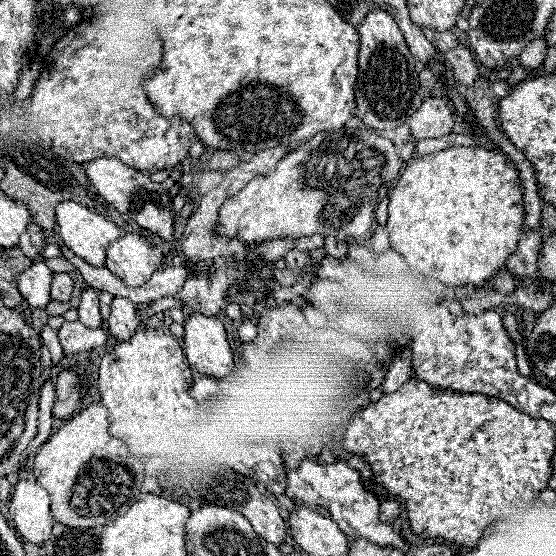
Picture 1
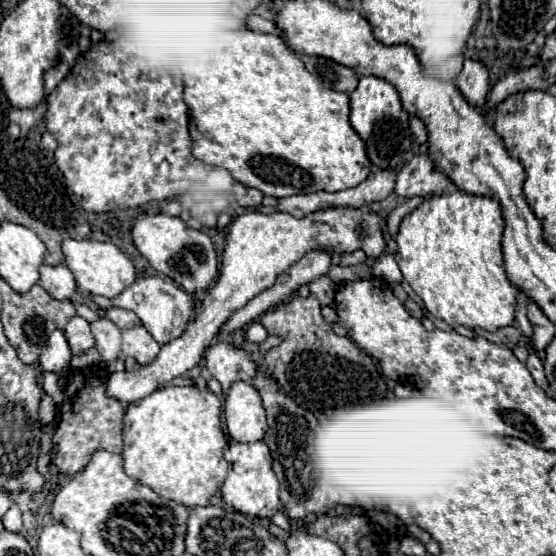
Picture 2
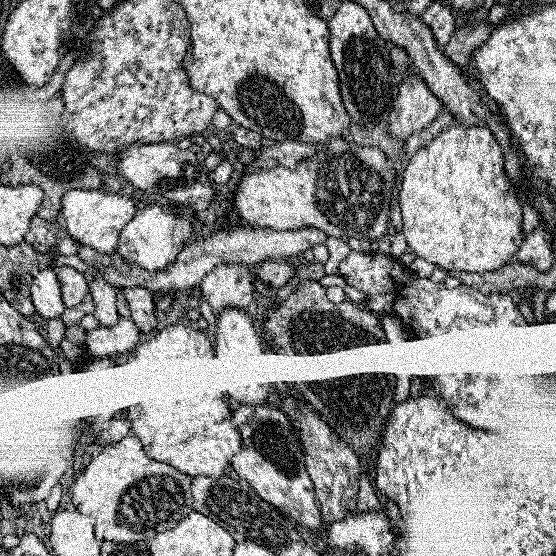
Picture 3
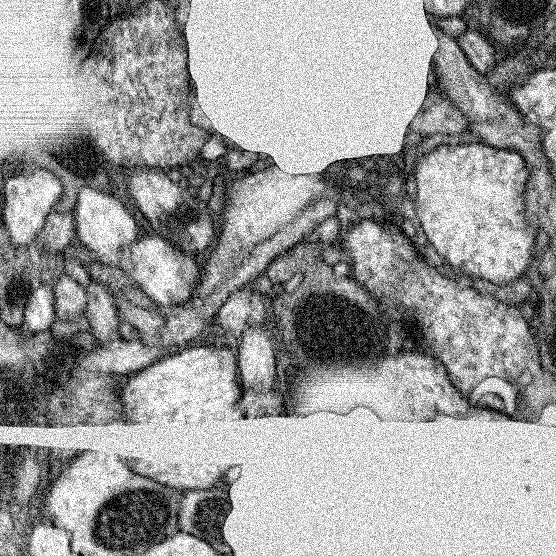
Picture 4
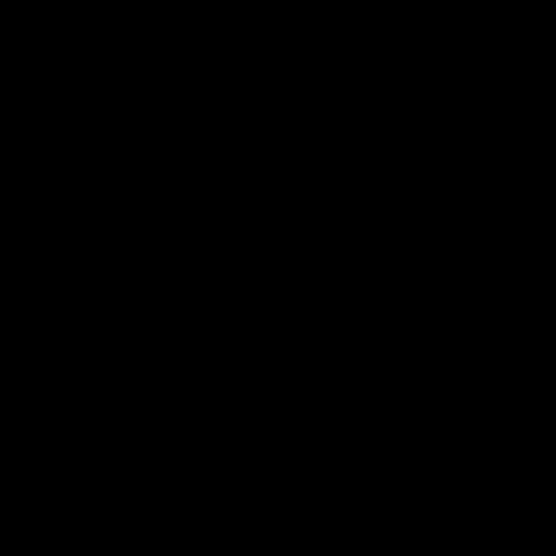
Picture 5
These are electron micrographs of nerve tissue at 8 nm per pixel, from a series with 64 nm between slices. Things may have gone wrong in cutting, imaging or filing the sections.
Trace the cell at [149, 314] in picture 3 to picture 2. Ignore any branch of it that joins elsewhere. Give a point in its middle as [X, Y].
[138, 342]

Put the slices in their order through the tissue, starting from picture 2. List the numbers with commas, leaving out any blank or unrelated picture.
2, 4, 3, 1

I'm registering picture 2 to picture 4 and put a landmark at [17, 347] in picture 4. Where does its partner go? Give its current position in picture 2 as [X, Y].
[37, 383]

